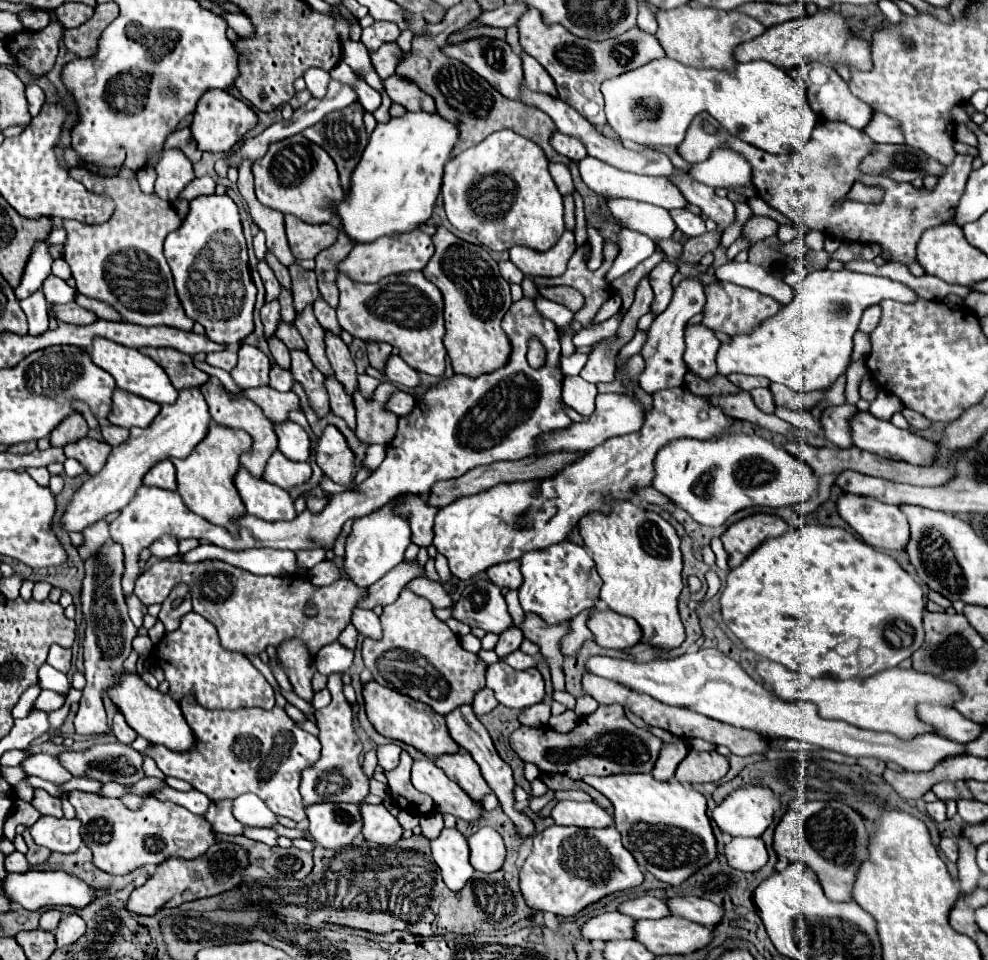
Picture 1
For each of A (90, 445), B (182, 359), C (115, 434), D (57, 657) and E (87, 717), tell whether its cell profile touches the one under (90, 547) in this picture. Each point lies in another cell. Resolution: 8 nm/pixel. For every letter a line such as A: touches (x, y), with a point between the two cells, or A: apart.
A: apart
B: apart
C: apart
D: apart
E: touches (97, 549)

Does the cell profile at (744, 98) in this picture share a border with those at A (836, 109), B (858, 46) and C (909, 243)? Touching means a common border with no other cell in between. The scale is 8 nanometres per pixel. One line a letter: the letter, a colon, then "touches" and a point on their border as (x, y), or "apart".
A: touches (805, 93)
B: touches (767, 62)
C: touches (724, 129)

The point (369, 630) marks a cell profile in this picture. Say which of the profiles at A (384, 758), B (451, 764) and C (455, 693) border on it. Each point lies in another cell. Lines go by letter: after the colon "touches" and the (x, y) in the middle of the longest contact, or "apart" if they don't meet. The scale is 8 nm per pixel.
A: apart
B: apart
C: touches (382, 631)

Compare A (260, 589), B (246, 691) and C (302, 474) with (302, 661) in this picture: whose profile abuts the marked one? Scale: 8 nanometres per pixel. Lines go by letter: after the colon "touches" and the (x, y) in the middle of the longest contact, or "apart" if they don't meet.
A: touches (300, 641)
B: apart
C: apart

